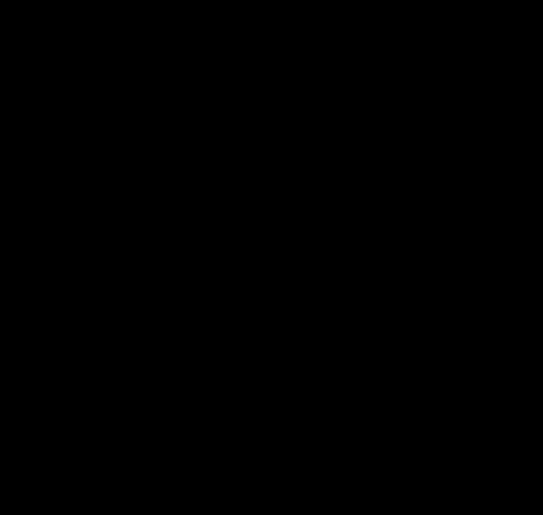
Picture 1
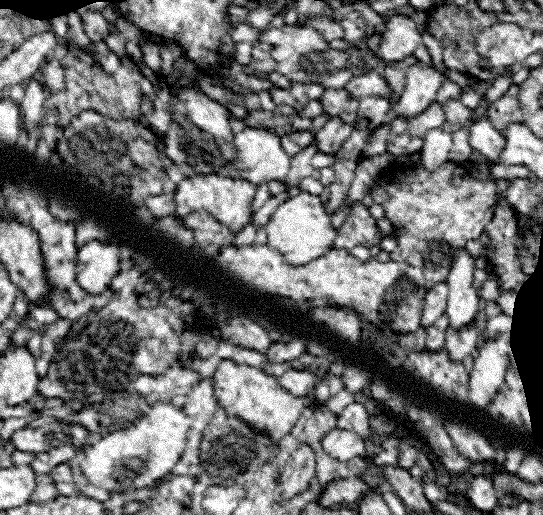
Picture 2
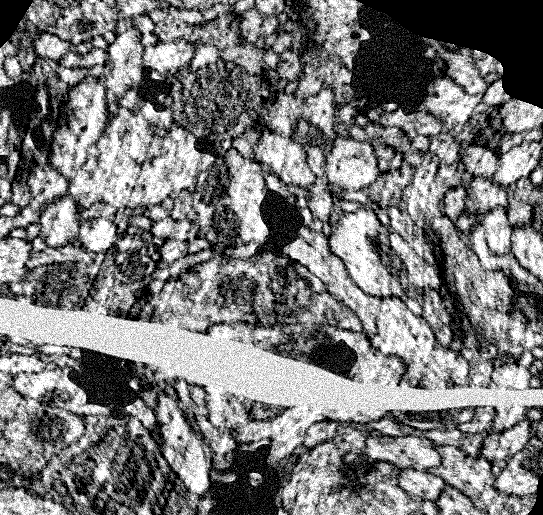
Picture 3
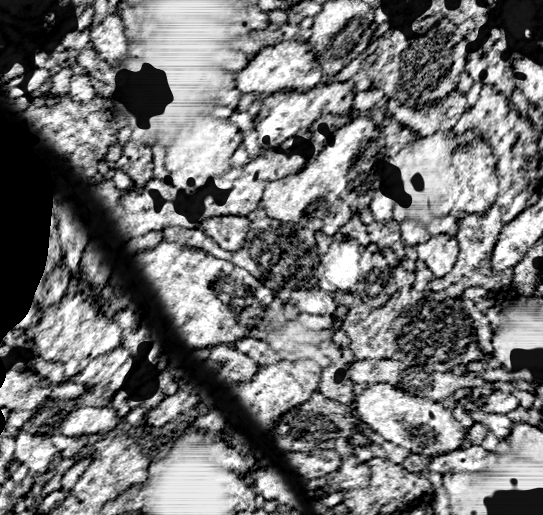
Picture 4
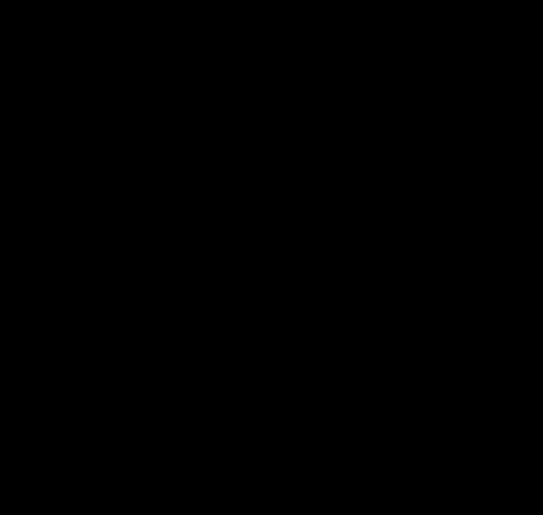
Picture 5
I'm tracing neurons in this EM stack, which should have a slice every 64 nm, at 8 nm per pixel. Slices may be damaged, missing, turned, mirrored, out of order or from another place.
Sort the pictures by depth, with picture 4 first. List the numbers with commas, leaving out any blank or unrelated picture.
4, 2, 3

